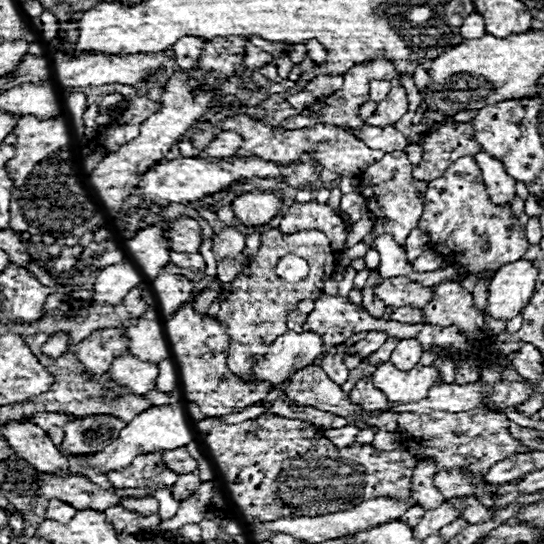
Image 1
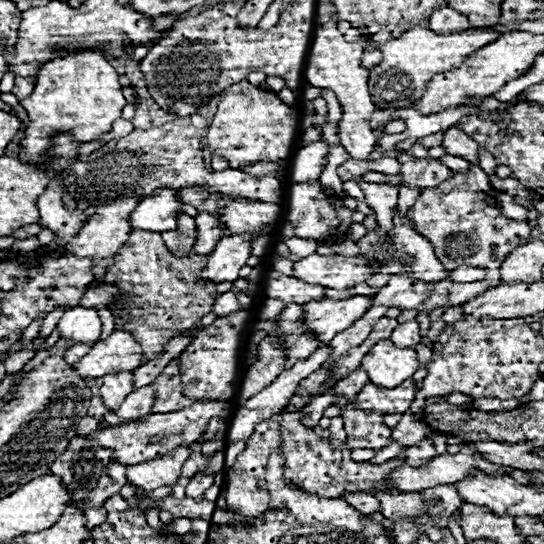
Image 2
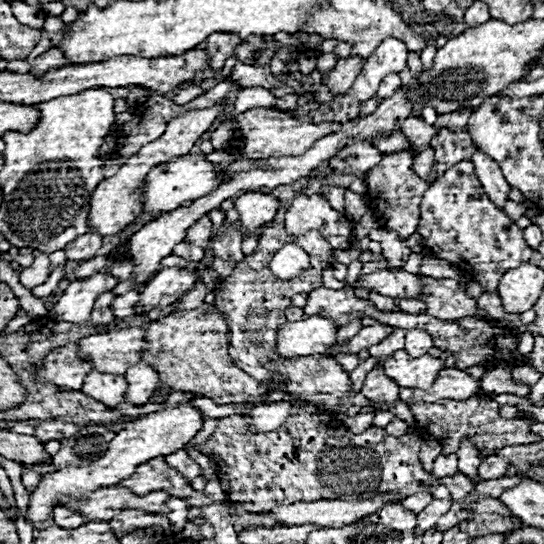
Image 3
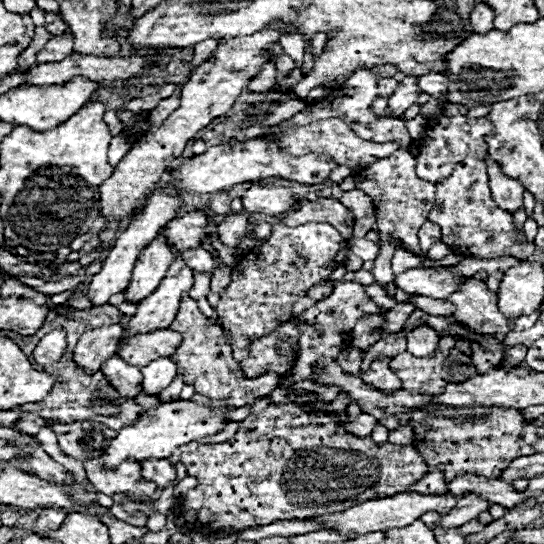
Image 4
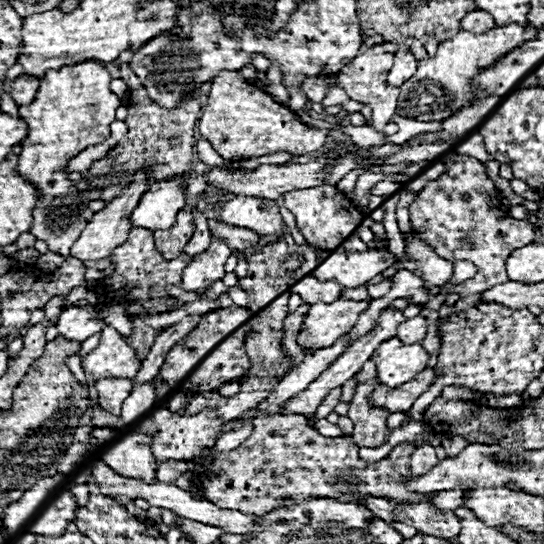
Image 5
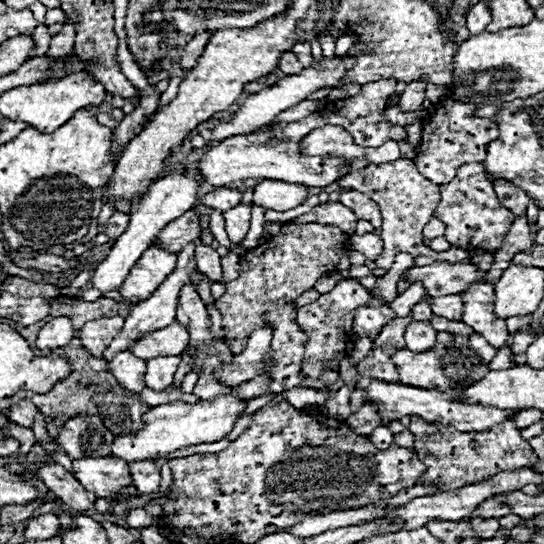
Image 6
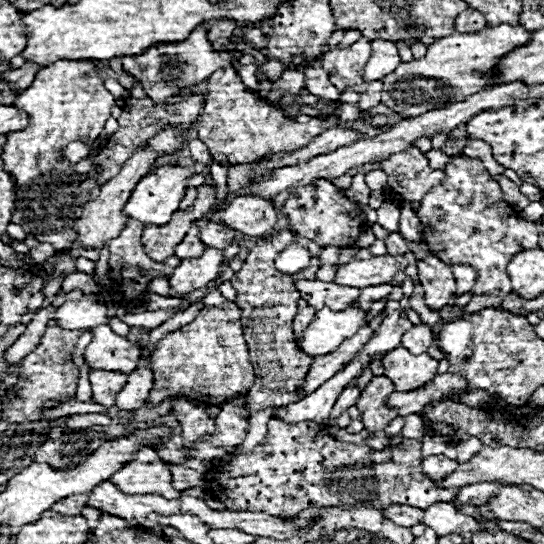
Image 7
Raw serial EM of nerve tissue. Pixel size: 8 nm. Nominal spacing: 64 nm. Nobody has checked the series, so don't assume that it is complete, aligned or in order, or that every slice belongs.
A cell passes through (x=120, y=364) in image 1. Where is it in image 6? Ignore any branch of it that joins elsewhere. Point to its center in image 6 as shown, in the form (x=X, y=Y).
(x=127, y=370)

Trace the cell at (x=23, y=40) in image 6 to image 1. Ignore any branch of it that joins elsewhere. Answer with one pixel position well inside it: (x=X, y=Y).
(x=1, y=59)

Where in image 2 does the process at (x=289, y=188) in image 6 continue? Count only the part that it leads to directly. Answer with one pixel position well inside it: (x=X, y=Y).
(x=239, y=217)

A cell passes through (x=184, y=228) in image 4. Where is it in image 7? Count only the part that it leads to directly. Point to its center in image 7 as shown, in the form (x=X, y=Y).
(x=217, y=236)

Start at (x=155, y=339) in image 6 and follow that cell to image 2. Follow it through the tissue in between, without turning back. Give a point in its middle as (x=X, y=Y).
(x=119, y=353)

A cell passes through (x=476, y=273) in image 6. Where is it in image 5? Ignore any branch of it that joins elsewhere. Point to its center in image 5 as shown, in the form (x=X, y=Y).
(x=352, y=269)

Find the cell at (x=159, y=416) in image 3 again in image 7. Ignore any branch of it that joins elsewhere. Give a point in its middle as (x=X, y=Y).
(x=29, y=494)

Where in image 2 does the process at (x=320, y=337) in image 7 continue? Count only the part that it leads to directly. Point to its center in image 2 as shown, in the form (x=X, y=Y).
(x=324, y=320)

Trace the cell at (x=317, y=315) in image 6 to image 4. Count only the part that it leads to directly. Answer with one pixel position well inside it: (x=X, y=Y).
(x=325, y=330)

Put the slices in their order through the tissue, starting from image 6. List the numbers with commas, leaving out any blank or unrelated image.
6, 4, 1, 3, 7, 5, 2

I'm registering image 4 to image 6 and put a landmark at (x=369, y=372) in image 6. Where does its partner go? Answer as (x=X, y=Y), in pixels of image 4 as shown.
(x=369, y=377)

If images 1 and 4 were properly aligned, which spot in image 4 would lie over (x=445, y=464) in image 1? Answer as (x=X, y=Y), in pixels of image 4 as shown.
(x=457, y=464)

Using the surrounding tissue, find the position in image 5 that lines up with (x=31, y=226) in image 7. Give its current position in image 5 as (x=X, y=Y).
(x=42, y=237)

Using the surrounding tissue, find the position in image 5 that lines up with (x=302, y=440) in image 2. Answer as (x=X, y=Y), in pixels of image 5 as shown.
(x=305, y=437)

